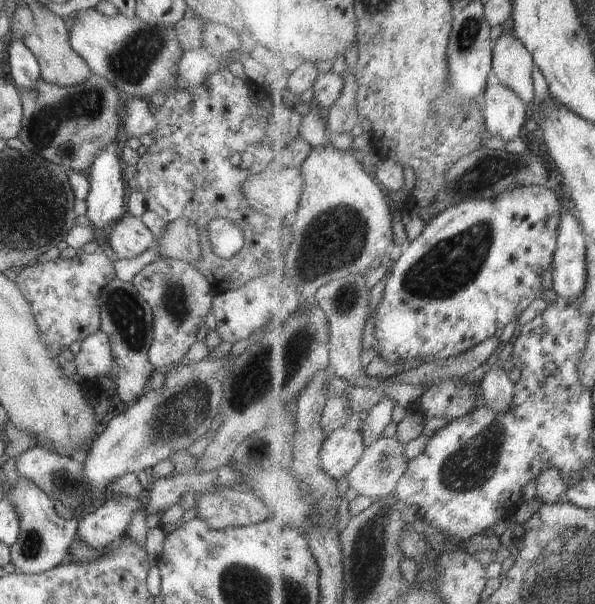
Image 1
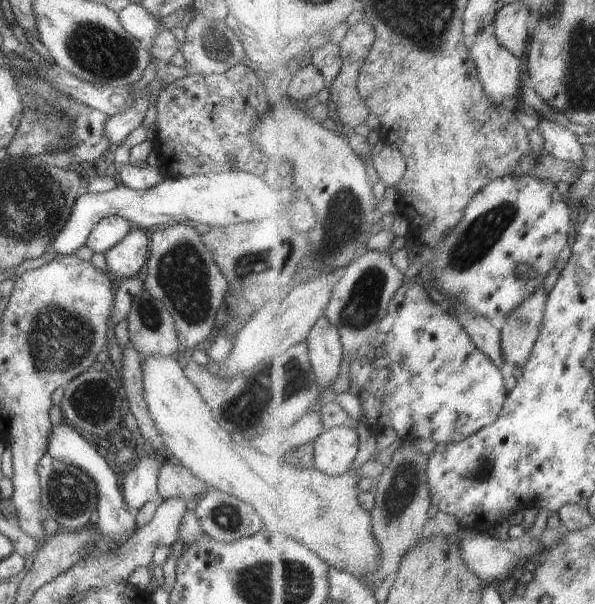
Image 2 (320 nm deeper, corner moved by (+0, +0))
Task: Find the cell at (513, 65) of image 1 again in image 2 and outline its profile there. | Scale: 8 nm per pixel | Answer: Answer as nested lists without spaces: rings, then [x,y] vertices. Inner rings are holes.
[[[523,1],[502,4],[494,26],[498,39],[518,58],[526,54],[530,42],[529,15],[531,10]]]

